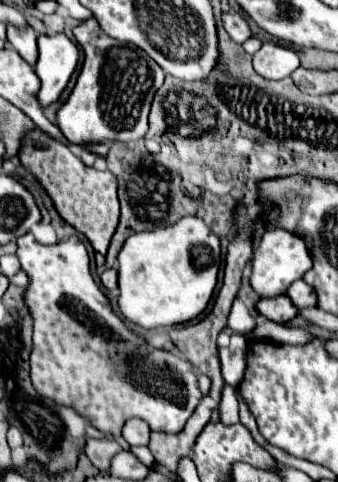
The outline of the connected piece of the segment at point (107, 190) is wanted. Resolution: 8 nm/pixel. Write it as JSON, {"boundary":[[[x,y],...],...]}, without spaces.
{"boundary":[[[34,126],[22,138],[18,158],[20,158],[20,164],[30,174],[36,176],[36,180],[42,184],[46,194],[52,198],[54,208],[62,216],[62,220],[74,226],[78,232],[82,232],[90,240],[92,248],[96,250],[96,266],[102,266],[110,238],[114,236],[120,220],[118,180],[114,180],[114,174],[108,170],[100,172],[84,166],[82,160],[76,158],[68,146],[48,136],[46,132],[42,132],[38,126]]]}

